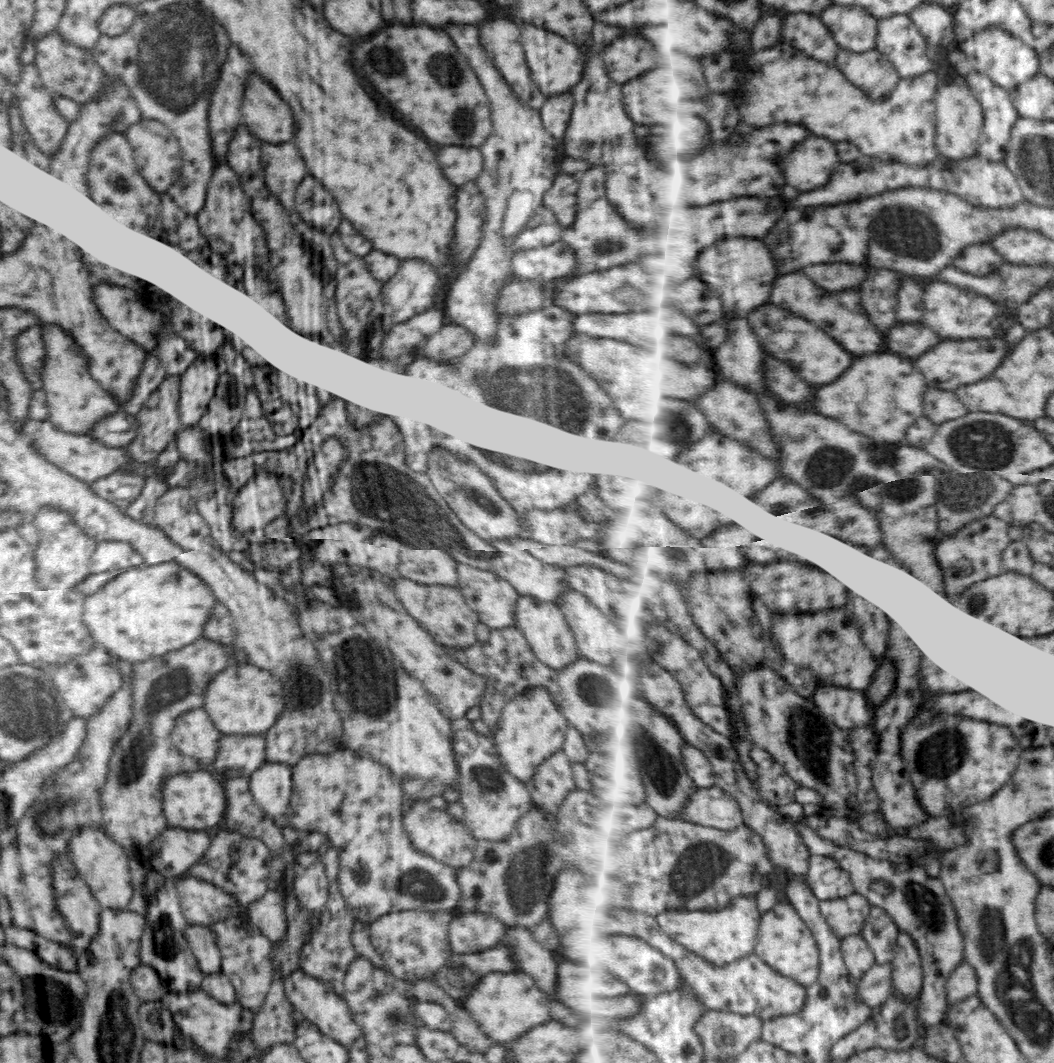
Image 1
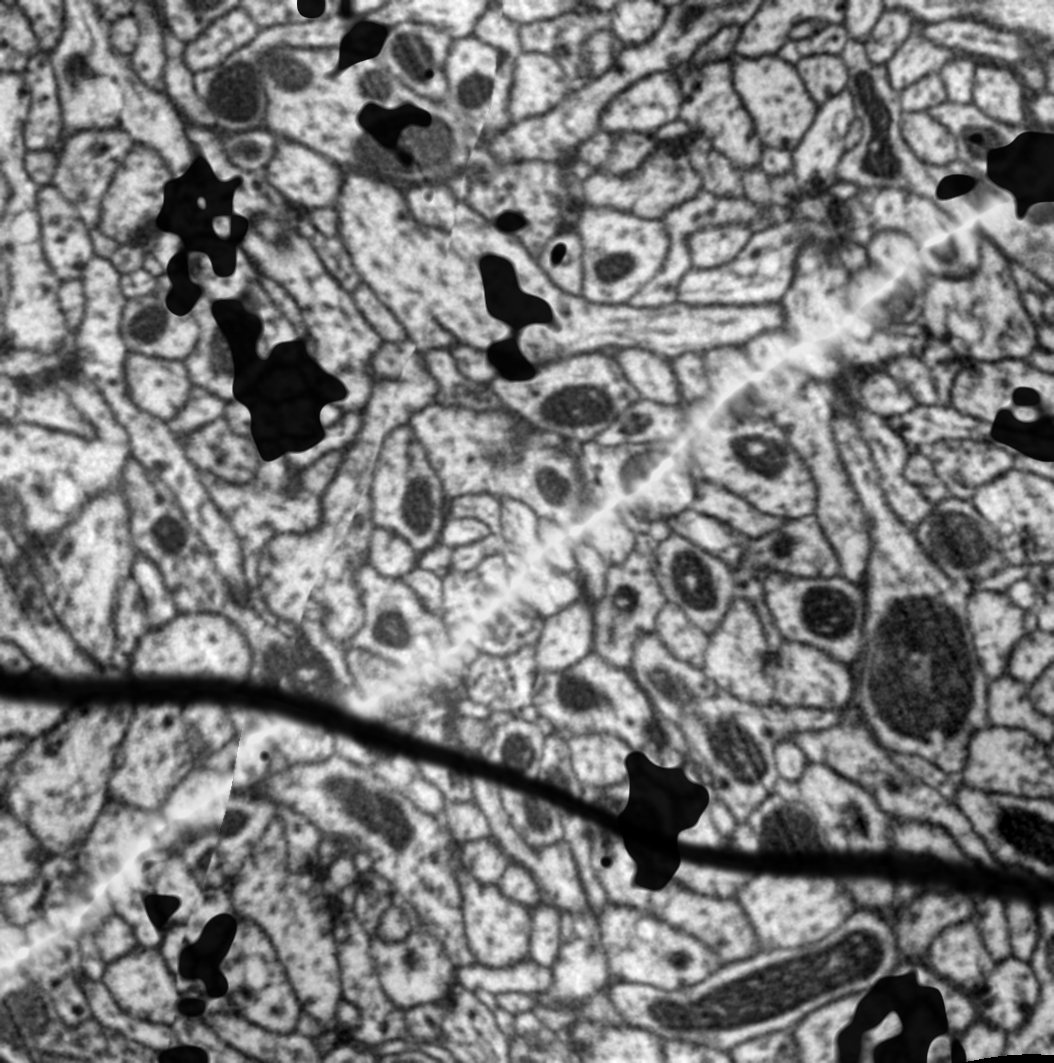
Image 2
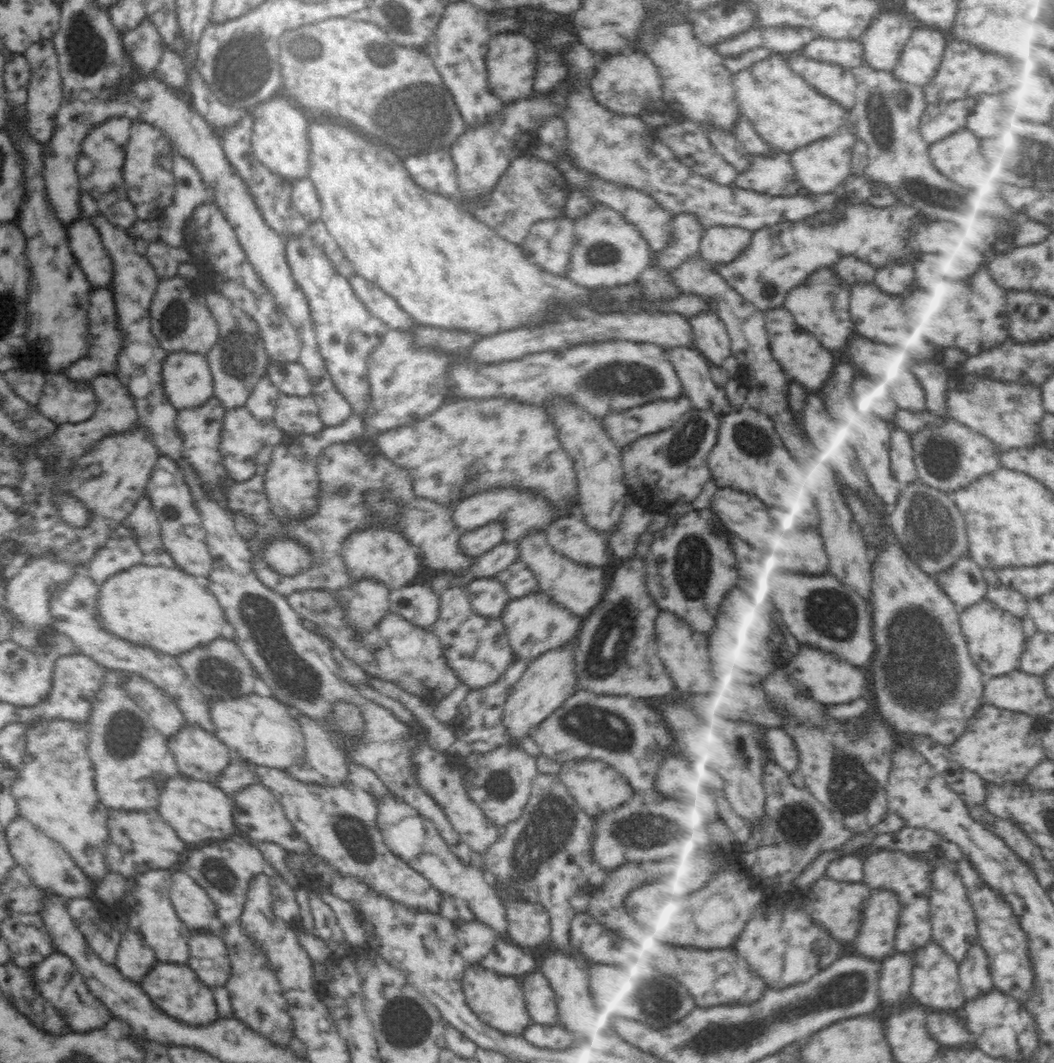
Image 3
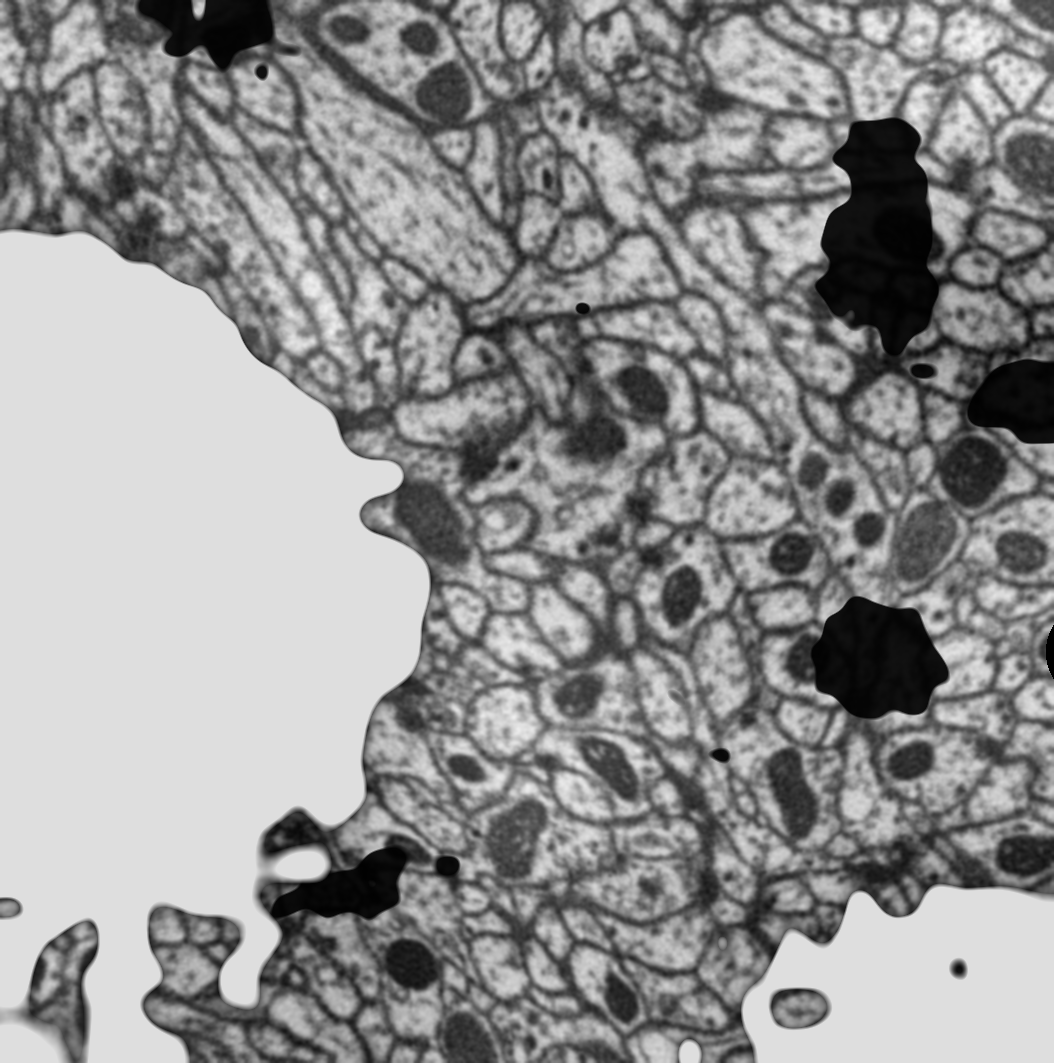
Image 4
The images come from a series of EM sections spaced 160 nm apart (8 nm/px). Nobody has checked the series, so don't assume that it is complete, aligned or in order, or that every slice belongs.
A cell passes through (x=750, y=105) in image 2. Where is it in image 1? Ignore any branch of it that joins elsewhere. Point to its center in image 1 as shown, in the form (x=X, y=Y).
(x=777, y=86)

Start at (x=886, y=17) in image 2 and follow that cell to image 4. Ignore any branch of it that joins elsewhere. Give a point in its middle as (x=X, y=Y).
(x=916, y=45)

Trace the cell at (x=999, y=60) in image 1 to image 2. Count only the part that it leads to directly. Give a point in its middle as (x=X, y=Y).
(x=998, y=93)

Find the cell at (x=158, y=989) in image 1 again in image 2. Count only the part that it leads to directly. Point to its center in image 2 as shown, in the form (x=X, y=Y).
(x=115, y=939)

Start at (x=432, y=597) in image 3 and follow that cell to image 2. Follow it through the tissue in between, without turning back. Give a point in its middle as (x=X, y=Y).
(x=430, y=588)

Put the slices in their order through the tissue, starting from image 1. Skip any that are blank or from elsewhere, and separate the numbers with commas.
1, 4, 3, 2

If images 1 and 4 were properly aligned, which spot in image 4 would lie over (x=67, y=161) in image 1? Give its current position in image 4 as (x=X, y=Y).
(x=27, y=105)

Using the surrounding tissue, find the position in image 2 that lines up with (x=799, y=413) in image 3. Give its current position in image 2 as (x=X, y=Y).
(x=805, y=415)

